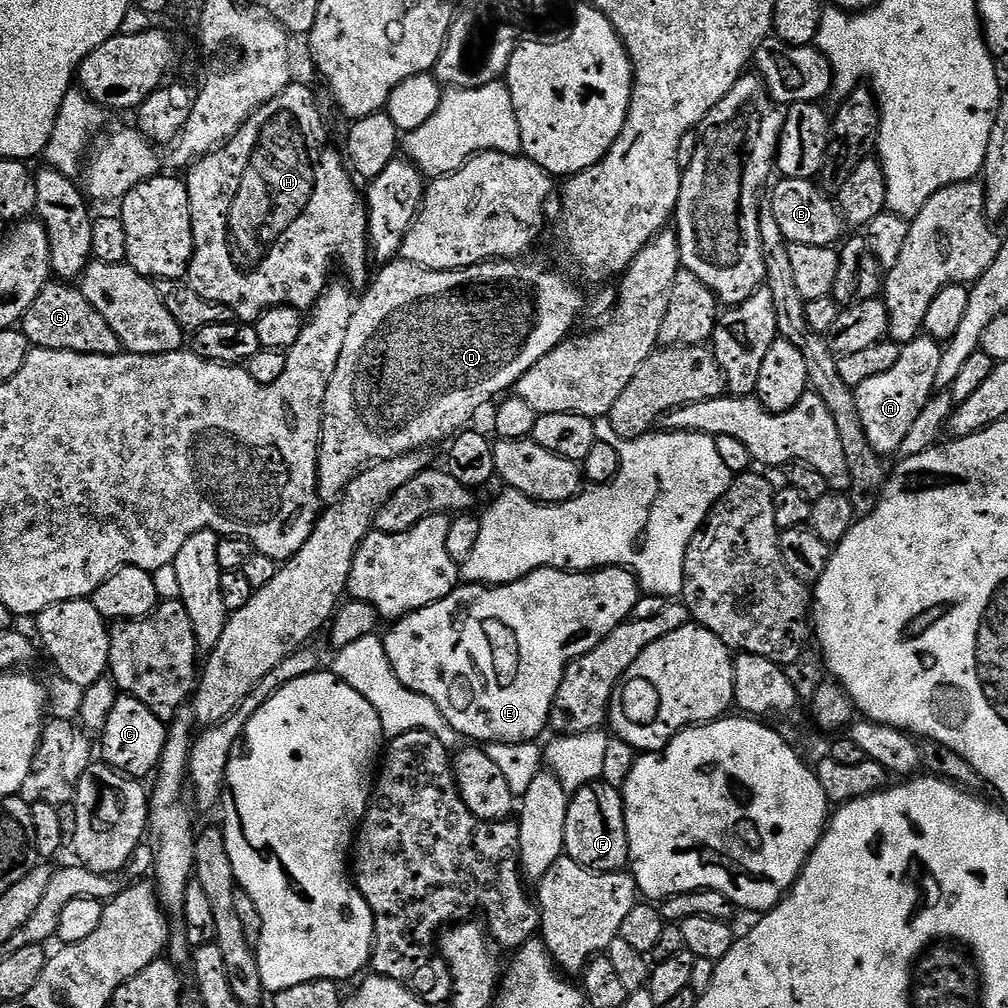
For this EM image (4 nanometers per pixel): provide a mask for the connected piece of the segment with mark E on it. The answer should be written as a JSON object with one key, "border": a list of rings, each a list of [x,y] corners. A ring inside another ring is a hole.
{"border":[[[539,568],[530,575],[509,584],[470,584],[461,583],[446,598],[426,606],[422,610],[412,612],[401,620],[395,621],[388,633],[383,633],[384,649],[388,655],[390,666],[394,670],[396,680],[402,682],[404,688],[417,692],[420,696],[430,698],[434,706],[450,722],[450,726],[460,737],[470,739],[472,742],[490,744],[528,744],[535,741],[549,727],[552,718],[554,698],[558,694],[558,686],[562,686],[562,678],[573,660],[582,654],[594,650],[598,642],[602,642],[619,624],[625,623],[631,617],[634,606],[641,598],[640,584],[636,575],[627,568],[597,568],[595,572],[567,572],[561,568]]]}

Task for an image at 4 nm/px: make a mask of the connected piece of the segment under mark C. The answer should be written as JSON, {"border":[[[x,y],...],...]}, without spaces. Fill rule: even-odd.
{"border":[[[117,695],[114,710],[110,710],[110,718],[106,718],[106,726],[98,740],[98,748],[104,751],[103,763],[109,768],[123,772],[133,778],[151,777],[159,769],[160,759],[168,741],[169,725],[156,717],[135,696]]]}

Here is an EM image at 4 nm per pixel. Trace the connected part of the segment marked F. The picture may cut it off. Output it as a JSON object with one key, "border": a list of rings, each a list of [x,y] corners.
{"border":[[[597,782],[571,793],[566,810],[564,851],[591,872],[618,872],[629,867],[628,835],[624,821],[624,798],[619,787]]]}

